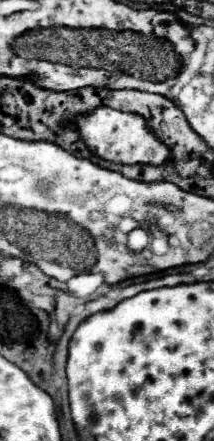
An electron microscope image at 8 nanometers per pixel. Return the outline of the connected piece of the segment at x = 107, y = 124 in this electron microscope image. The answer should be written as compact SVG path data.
M95 108L89 116L75 118L81 138L91 148L93 154L101 156L103 160L117 162L117 164L163 164L169 157L169 148L161 144L155 134L145 126L145 120L137 114L127 114L111 108Z

